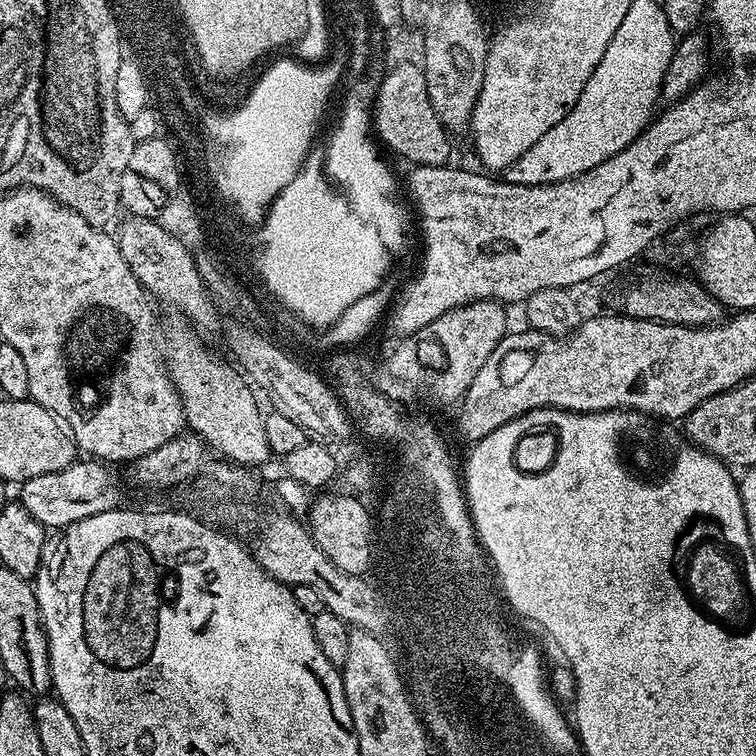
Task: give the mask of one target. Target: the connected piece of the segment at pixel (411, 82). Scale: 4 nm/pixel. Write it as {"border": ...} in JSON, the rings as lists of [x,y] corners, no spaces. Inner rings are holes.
{"border":[[[400,62],[395,65],[391,71],[391,79],[384,84],[384,90],[381,92],[379,121],[380,131],[384,133],[385,140],[388,140],[384,148],[392,144],[393,149],[399,148],[400,152],[407,153],[413,162],[420,160],[436,163],[453,155],[452,144],[448,141],[450,132],[431,105],[424,70],[419,63]]]}

